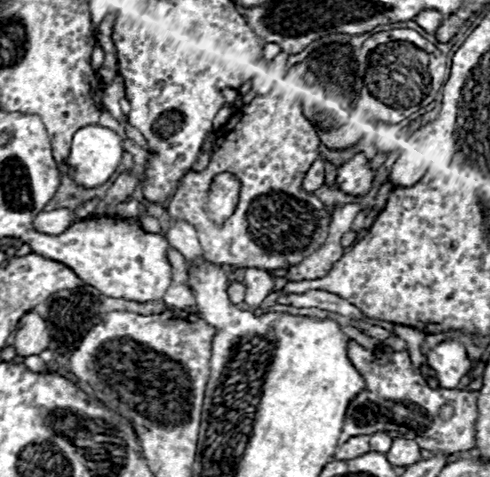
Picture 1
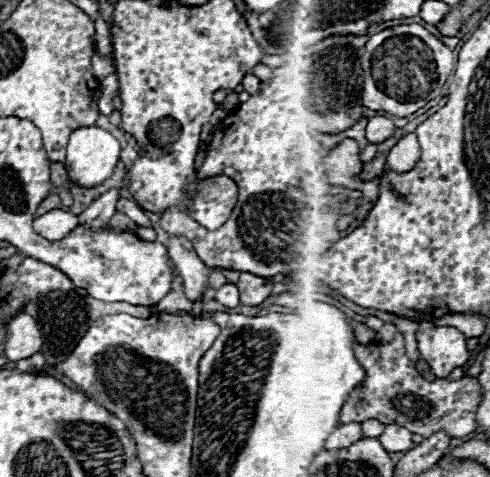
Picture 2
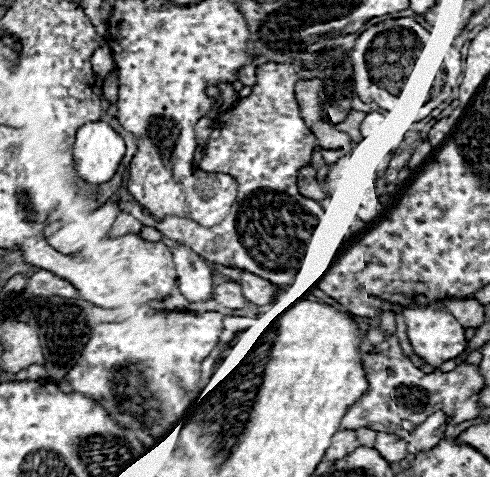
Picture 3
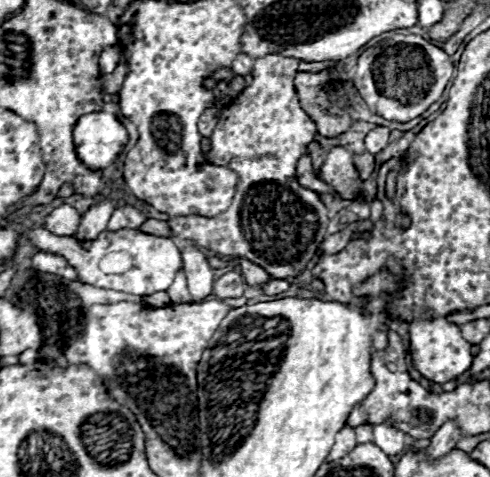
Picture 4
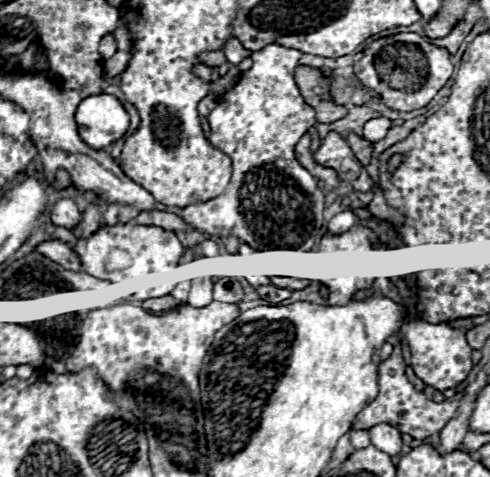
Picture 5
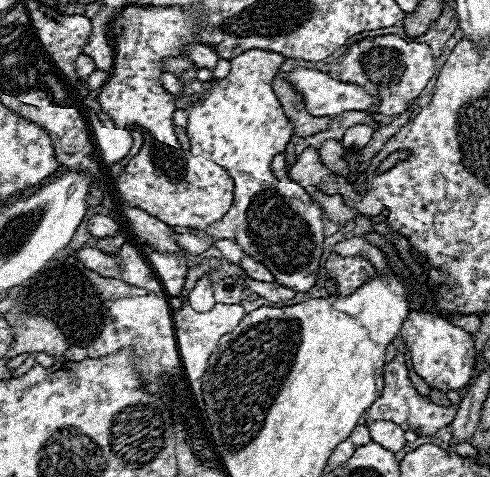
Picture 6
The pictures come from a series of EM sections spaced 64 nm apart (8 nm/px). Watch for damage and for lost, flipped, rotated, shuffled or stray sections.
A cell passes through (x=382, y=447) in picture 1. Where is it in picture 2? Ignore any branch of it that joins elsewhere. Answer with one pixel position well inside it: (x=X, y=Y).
(x=372, y=428)

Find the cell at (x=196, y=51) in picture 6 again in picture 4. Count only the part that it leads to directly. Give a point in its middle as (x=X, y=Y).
(x=243, y=65)

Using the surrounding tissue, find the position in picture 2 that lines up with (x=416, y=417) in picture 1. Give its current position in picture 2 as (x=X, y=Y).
(x=410, y=405)

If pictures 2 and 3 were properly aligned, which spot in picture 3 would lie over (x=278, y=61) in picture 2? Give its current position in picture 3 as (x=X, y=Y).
(x=276, y=61)

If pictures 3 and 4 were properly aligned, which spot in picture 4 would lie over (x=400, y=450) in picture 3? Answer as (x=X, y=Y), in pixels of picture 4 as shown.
(x=400, y=446)

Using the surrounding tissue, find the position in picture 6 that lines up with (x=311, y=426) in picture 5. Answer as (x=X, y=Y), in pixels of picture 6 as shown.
(x=315, y=425)

